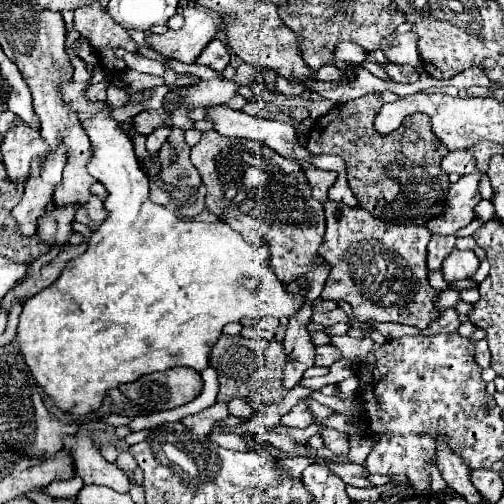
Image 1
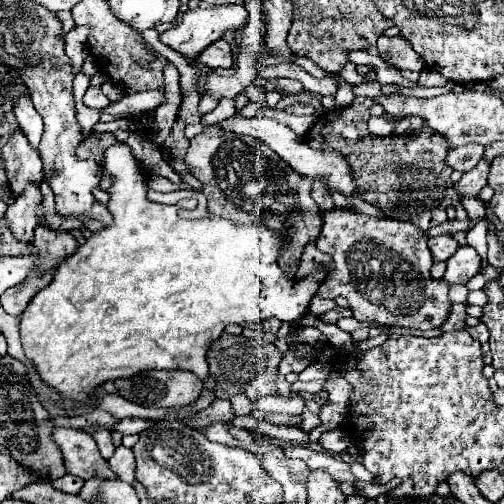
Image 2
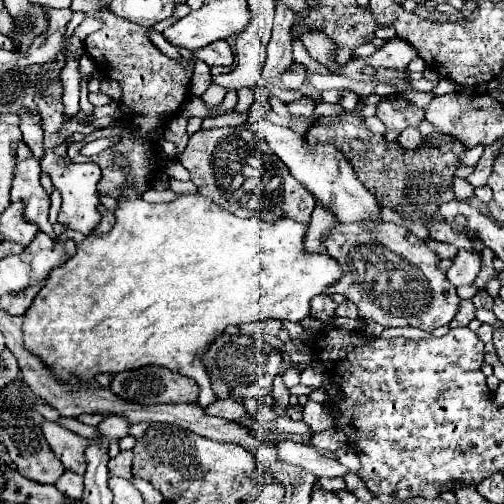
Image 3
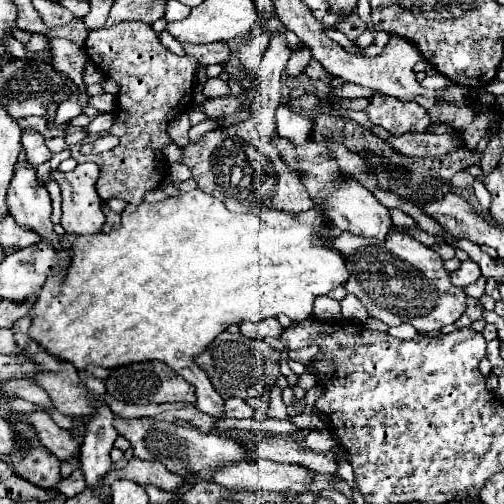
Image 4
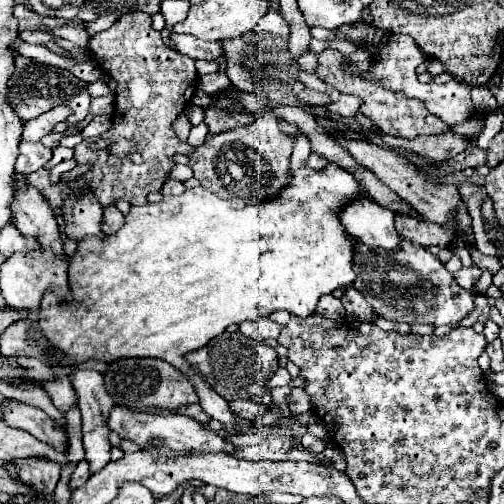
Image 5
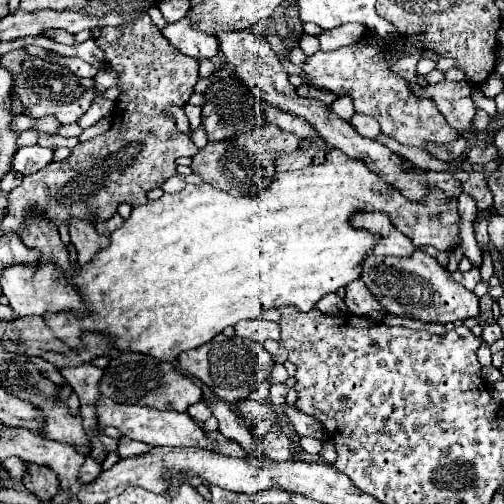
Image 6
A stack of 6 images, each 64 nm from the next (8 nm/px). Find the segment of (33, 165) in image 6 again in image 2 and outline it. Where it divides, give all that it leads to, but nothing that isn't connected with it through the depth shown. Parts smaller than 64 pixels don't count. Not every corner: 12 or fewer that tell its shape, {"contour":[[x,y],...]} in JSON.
{"contour":[[30,98],[14,104],[18,128],[32,148],[42,138],[42,120]]}

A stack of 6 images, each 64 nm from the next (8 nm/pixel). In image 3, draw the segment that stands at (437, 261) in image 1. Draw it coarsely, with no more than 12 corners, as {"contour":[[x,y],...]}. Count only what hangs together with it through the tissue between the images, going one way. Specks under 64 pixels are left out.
{"contour":[[436,240],[426,242],[440,258],[454,258],[456,248]]}

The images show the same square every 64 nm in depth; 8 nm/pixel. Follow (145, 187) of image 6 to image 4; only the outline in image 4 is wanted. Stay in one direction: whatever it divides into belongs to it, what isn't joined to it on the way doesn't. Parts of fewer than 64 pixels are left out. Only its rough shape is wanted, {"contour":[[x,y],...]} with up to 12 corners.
{"contour":[[150,24],[92,30],[88,58],[120,86],[120,144],[100,168],[102,202],[140,204],[166,176],[168,122],[192,102],[198,60]]}

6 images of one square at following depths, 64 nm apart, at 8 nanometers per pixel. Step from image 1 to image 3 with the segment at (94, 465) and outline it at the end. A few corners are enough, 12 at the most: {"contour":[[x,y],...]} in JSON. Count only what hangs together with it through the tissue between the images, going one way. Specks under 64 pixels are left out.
{"contour":[[50,420],[40,428],[66,470],[84,474],[88,440]]}

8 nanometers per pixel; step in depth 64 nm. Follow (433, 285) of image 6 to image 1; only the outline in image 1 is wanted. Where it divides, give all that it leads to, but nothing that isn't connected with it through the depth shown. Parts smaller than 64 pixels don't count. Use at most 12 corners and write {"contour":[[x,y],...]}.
{"contour":[[328,200],[324,300],[428,328],[426,226]]}

